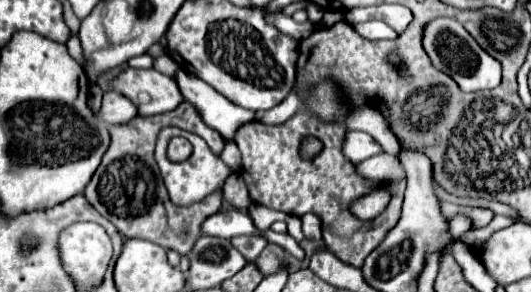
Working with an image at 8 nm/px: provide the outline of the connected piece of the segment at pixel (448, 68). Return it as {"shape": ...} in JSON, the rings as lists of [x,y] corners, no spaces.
{"shape":[[[438,17],[428,21],[424,25],[422,47],[428,53],[432,65],[438,71],[450,75],[462,91],[484,91],[484,89],[494,89],[500,85],[500,79],[502,79],[500,63],[494,57],[490,57],[462,27],[462,23],[458,23],[452,17]]]}

